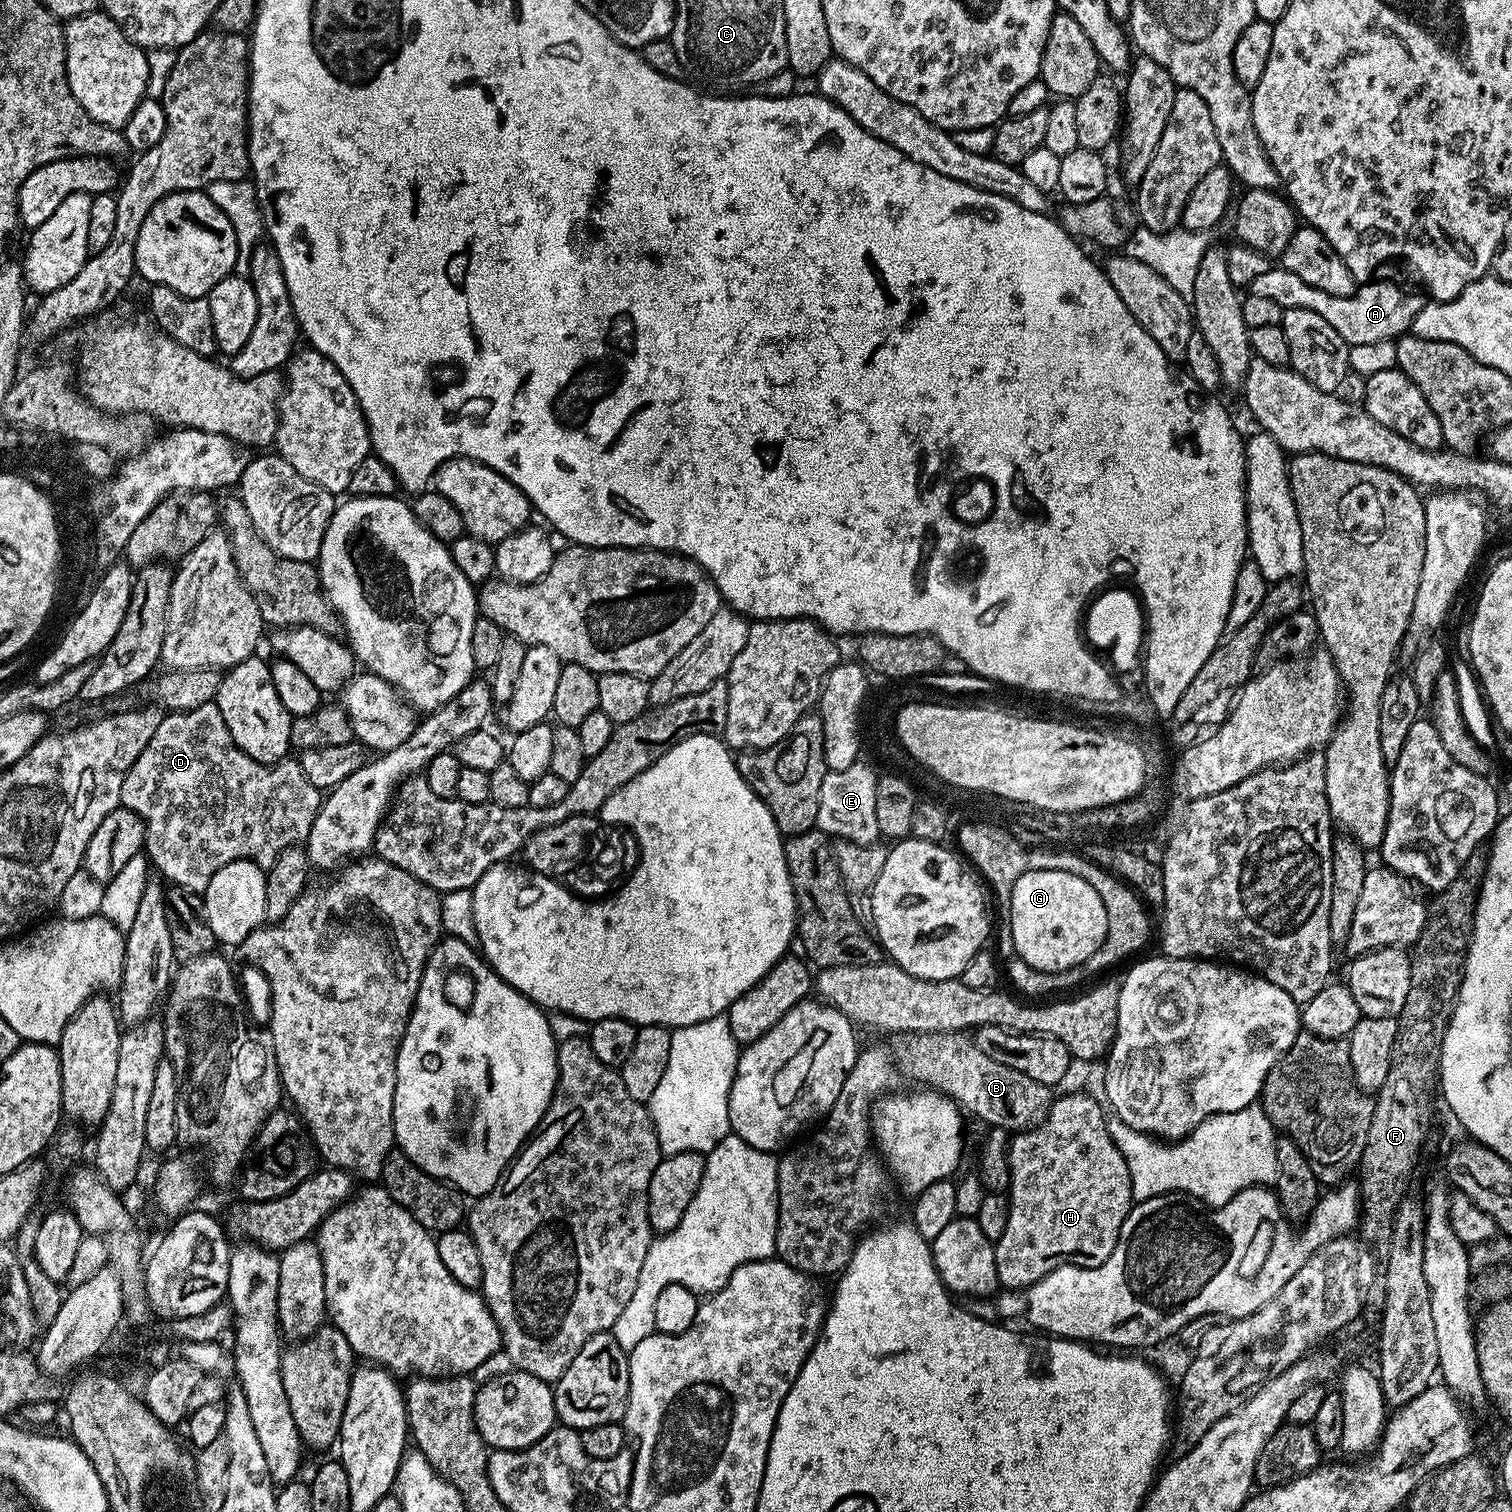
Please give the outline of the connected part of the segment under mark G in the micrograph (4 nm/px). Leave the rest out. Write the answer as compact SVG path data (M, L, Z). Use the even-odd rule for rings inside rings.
M1035 868L1033 872L1022 874L1011 888L1011 906L1008 911L1008 934L1015 955L1039 972L1070 972L1079 969L1079 964L1088 964L1099 948L1104 947L1108 933L1108 915L1102 898L1090 882L1061 868Z

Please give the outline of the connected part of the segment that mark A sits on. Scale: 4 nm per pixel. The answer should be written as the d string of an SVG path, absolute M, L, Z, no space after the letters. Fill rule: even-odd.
M1270 266L1266 274L1254 278L1250 285L1251 294L1258 294L1262 298L1270 298L1278 302L1278 306L1285 308L1305 308L1314 310L1314 314L1322 314L1348 345L1362 342L1382 342L1383 340L1396 340L1411 329L1418 310L1426 300L1423 295L1416 292L1407 292L1396 284L1376 284L1377 282L1364 282L1356 289L1353 296L1335 296L1326 294L1323 290L1314 290L1314 286L1306 286L1302 278L1290 274L1283 266Z

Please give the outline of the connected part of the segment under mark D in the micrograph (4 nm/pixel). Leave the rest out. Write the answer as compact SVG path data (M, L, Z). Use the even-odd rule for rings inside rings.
M213 702L206 706L198 706L198 710L174 712L165 715L161 719L158 730L154 730L154 738L150 738L150 742L146 742L146 750L142 750L142 754L138 754L134 766L130 766L130 770L122 782L120 803L130 811L136 812L147 825L143 851L146 853L151 867L155 871L157 868L161 872L159 875L169 885L176 885L185 888L187 891L203 894L210 882L210 878L214 878L214 874L218 874L218 870L222 870L222 866L226 866L235 860L252 860L259 868L267 870L276 861L278 854L282 854L282 850L297 847L301 842L307 841L310 826L314 826L314 818L318 814L322 803L322 792L321 789L313 786L310 780L306 778L306 774L303 773L295 759L285 758L277 765L269 766L259 764L256 760L252 760L247 754L240 751L240 747L234 742L226 722L218 710L218 706Z

